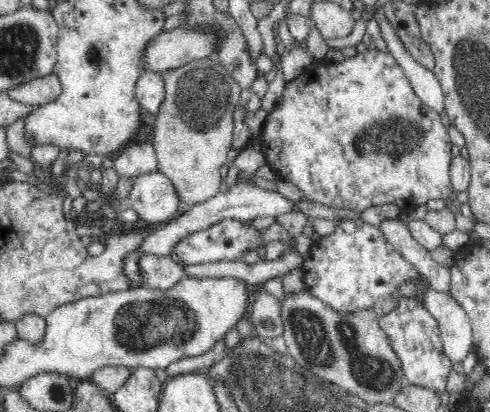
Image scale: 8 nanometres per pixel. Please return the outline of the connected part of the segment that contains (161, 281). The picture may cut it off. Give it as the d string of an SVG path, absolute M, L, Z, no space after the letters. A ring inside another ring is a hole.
M143 255L139 263L140 278L151 289L166 291L186 276L181 262L174 256Z

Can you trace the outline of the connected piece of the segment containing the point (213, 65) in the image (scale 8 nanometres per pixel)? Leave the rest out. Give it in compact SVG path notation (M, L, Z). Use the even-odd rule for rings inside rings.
M214 57L189 60L178 68L160 73L164 81L164 98L157 109L152 142L157 156L157 170L175 184L180 201L193 205L220 192L235 113L242 109L240 92L245 88Z

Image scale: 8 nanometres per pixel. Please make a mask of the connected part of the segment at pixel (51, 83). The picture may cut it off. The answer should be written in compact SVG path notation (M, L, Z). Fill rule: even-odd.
M53 72L48 76L35 79L34 82L15 87L14 90L8 90L6 94L18 102L39 106L56 101L61 92L60 79Z

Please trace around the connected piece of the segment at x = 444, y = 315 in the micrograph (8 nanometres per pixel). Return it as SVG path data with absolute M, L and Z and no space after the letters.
M414 279L411 281L408 284L402 284L398 288L398 293L404 299L418 299L418 301L422 301L424 309L431 314L431 317L436 320L439 326L441 339L444 341L444 352L446 352L448 358L451 358L451 362L455 368L460 368L461 361L464 360L468 352L474 350L472 323L468 318L468 314L466 314L466 311L457 304L457 301L449 293L439 292L431 288L427 282L419 286Z

